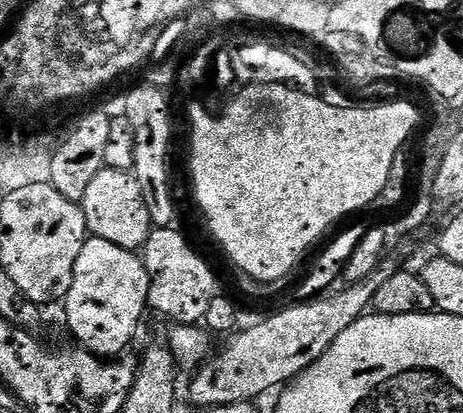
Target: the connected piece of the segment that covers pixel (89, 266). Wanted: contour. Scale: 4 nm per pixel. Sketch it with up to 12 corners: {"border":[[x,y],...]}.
{"border":[[88,238],[62,300],[74,342],[119,357],[148,310],[136,252]]}

